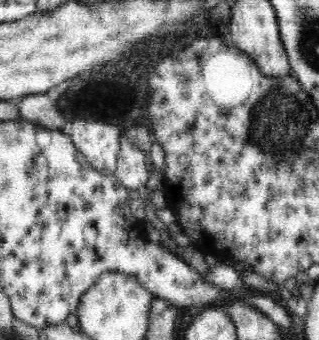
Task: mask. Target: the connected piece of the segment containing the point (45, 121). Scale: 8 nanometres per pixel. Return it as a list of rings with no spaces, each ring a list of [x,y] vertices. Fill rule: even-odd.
[[[49,93],[28,94],[18,101],[22,120],[45,127],[46,130],[61,130],[65,126],[59,108],[47,98]]]

